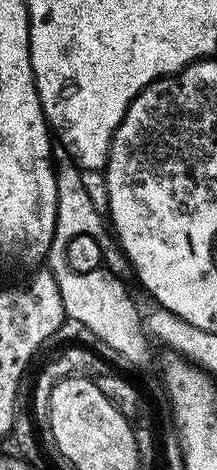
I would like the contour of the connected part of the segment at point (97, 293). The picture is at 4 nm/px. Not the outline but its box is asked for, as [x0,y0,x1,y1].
[46,194,152,368]

